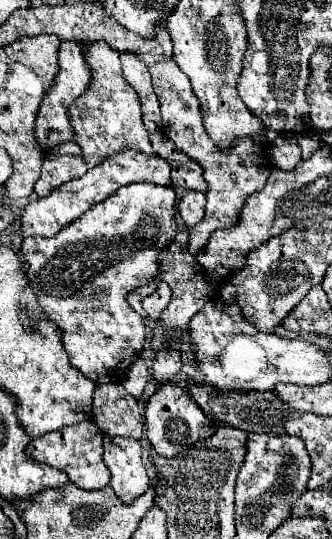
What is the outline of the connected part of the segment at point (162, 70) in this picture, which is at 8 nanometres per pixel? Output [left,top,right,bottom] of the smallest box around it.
[149,60,269,254]

